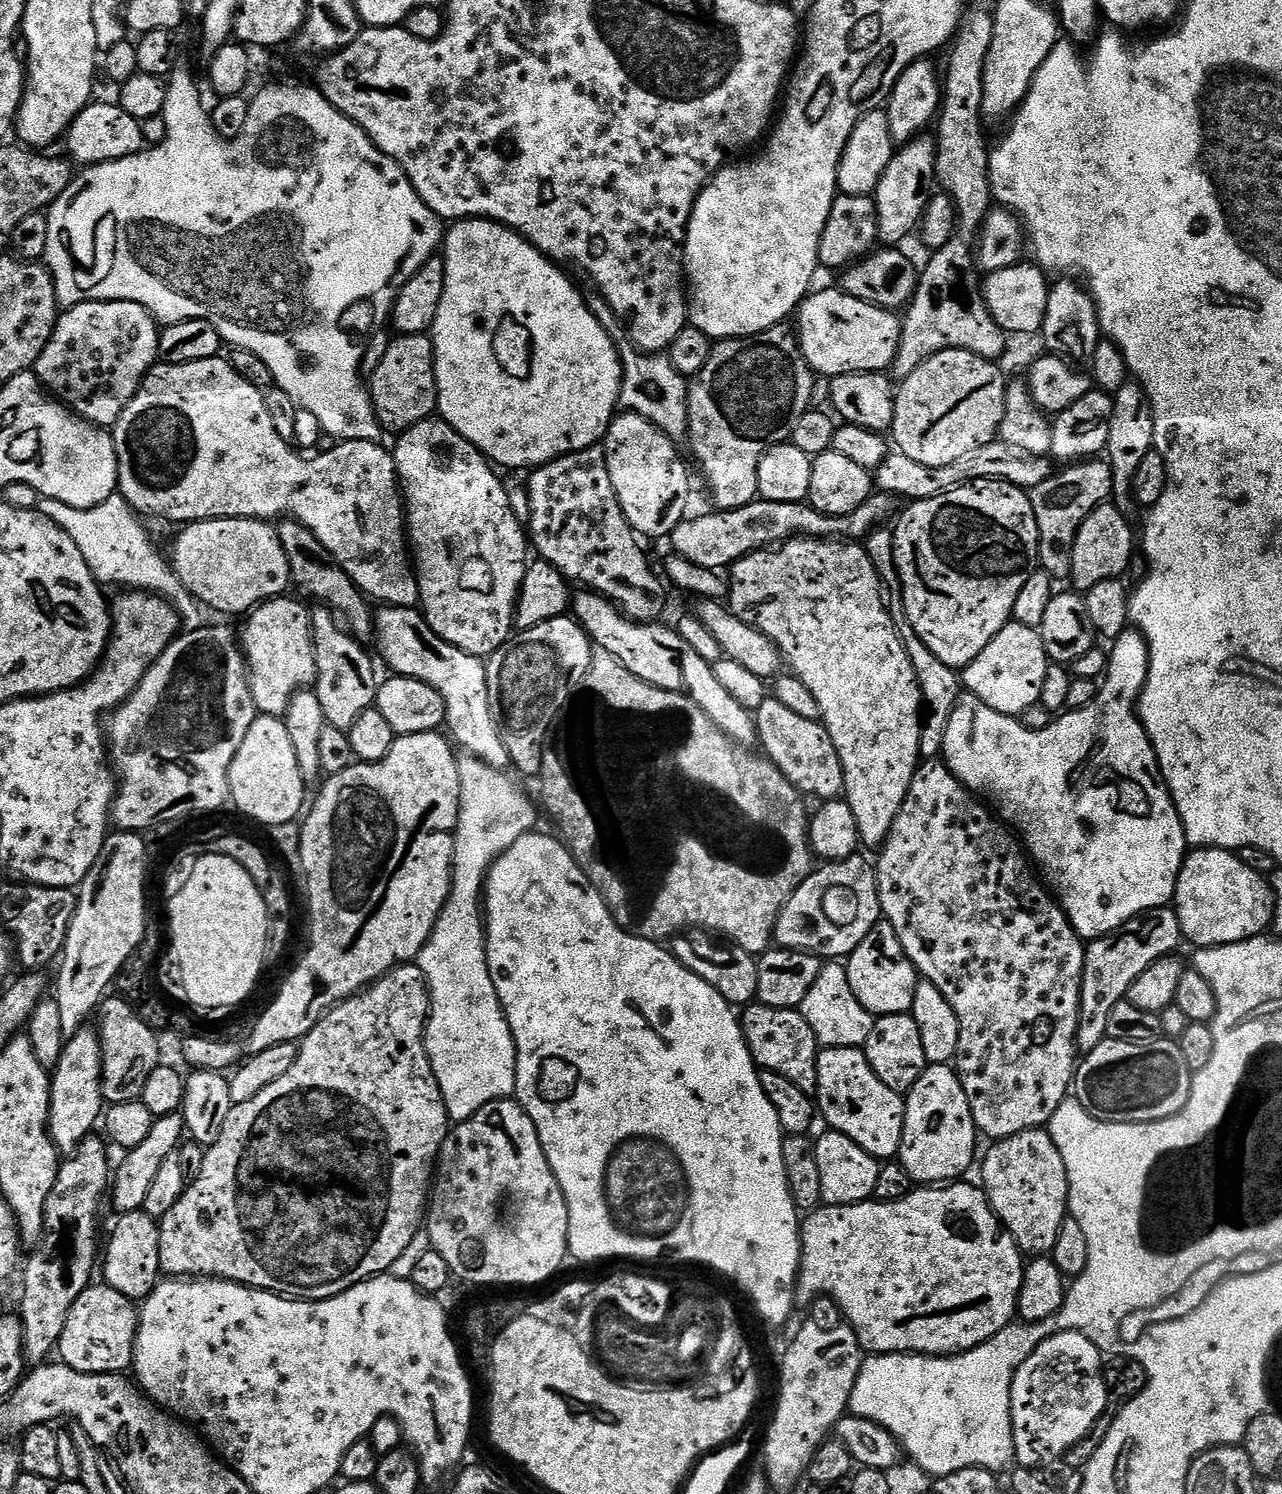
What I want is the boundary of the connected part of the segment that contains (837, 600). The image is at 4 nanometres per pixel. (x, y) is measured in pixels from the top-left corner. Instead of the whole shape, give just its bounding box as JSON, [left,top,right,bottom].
[726,538,922,850]

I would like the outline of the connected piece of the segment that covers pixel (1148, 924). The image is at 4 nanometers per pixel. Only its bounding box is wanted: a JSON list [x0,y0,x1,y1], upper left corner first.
[1076,906,1182,1053]

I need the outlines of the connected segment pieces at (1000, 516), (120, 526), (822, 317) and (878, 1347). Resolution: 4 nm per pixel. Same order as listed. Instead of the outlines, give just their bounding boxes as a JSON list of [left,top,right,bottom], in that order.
[[892,480,1040,670],[38,496,201,629],[798,287,901,378],[796,1182,1025,1356]]

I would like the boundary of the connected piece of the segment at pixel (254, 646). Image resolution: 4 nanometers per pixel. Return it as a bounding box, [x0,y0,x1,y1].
[239,595,316,717]

